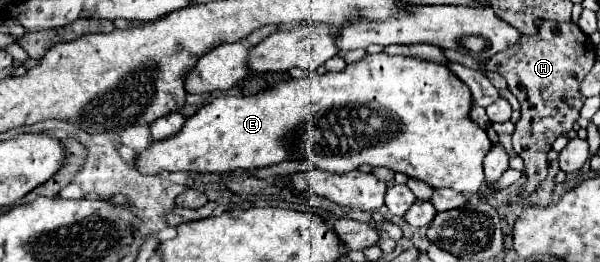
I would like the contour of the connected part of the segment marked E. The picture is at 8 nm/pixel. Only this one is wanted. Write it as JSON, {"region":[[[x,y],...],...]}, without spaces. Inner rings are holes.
{"region":[[[385,52],[367,54],[363,60],[349,64],[341,72],[323,76],[311,74],[301,80],[279,82],[273,90],[255,96],[221,96],[199,108],[181,132],[159,142],[151,142],[149,150],[139,154],[137,168],[143,174],[159,172],[219,172],[255,170],[285,160],[309,160],[315,168],[331,174],[347,174],[361,164],[385,166],[393,172],[417,178],[431,188],[451,188],[459,194],[479,194],[485,182],[483,158],[491,150],[491,142],[471,118],[471,90],[445,64],[427,62],[411,56],[387,56]]]}

